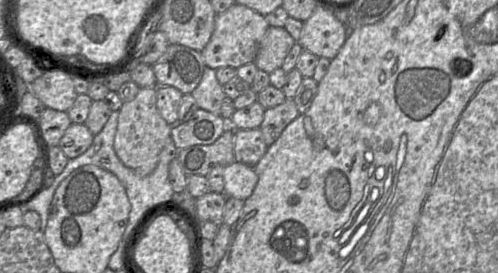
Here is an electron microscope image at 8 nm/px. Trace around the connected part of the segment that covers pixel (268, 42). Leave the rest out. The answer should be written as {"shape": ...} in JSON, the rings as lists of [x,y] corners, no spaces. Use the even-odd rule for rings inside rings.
{"shape":[[[269,26],[259,43],[255,65],[268,74],[281,68],[295,43],[294,38],[284,27]]]}

